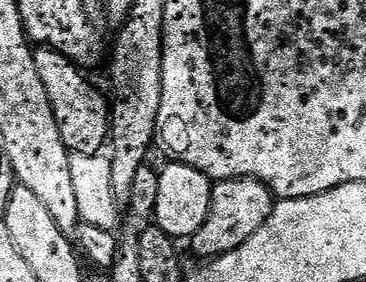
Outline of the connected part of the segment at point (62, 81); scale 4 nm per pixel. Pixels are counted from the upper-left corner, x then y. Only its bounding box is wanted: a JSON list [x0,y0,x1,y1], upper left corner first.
[34,49,110,154]

